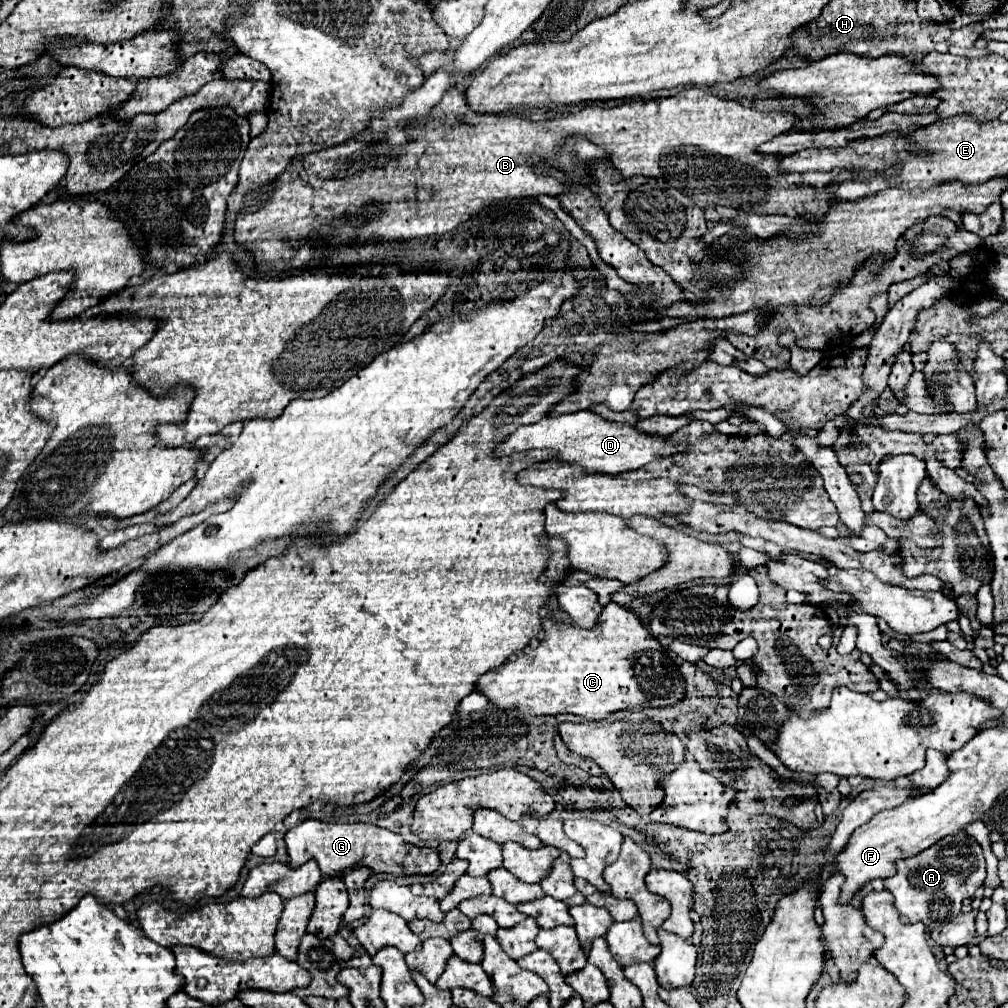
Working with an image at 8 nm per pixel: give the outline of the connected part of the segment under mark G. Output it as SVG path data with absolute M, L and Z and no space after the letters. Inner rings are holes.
M304 819L286 833L290 865L300 867L308 859L316 859L324 875L342 875L346 869L362 863L374 873L390 875L430 875L440 867L440 853L430 847L406 843L402 835L382 829L372 823L332 823L320 819Z

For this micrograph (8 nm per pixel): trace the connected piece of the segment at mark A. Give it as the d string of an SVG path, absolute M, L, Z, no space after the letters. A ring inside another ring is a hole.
M966 833L952 835L952 841L940 841L908 859L896 861L896 875L884 879L884 887L894 895L894 907L912 923L922 921L934 929L934 921L950 921L960 913L962 901L970 899L986 879L986 863L980 845ZM936 901L942 905L936 907Z

